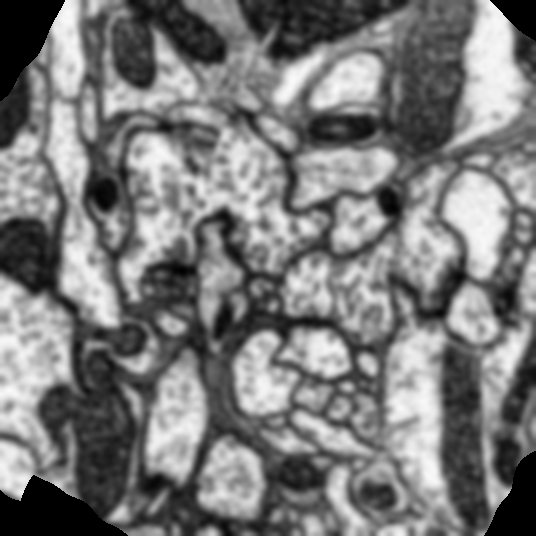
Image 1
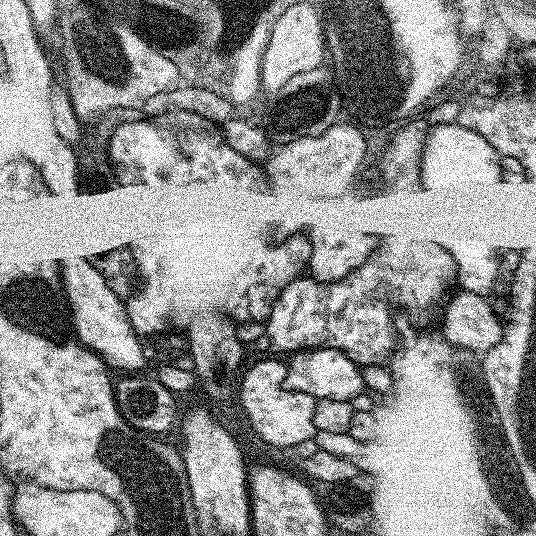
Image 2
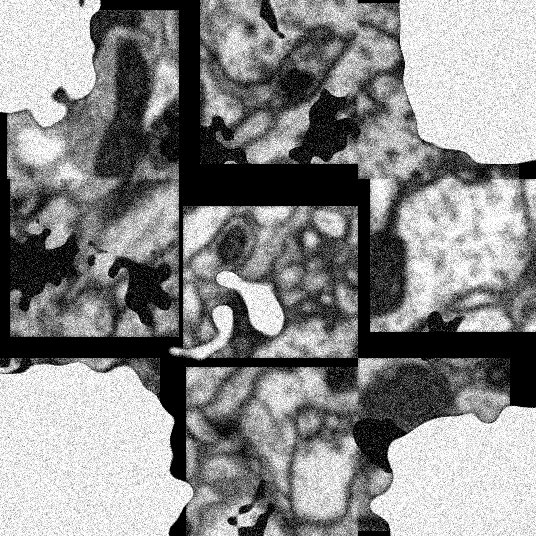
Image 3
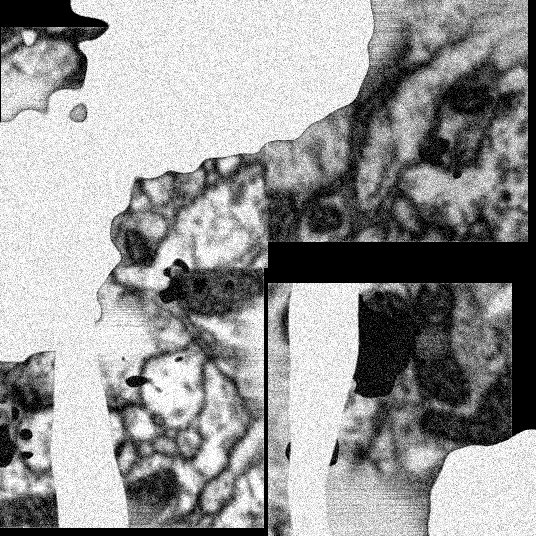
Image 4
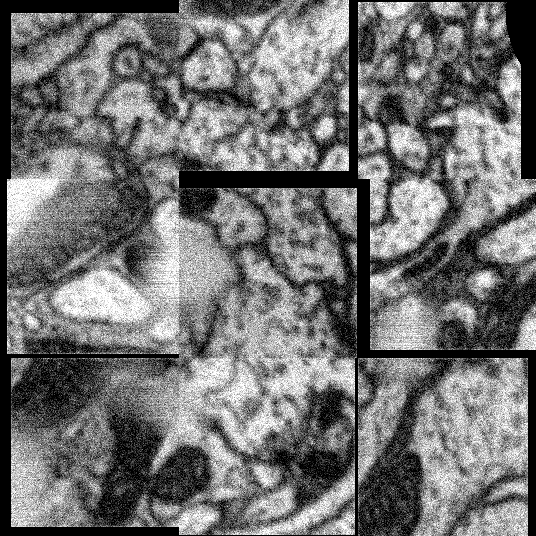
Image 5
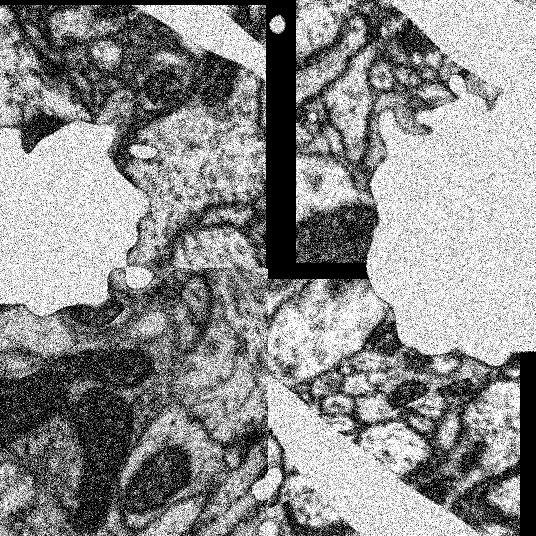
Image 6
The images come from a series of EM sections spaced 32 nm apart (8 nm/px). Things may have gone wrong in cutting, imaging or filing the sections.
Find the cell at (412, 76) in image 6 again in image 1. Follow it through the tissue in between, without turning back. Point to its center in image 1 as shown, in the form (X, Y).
(513, 259)

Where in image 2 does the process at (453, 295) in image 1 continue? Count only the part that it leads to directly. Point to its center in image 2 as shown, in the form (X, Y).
(470, 324)

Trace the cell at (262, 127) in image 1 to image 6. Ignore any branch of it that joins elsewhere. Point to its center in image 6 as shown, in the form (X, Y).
(196, 296)

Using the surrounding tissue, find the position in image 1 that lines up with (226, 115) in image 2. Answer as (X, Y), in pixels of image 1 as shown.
(260, 110)

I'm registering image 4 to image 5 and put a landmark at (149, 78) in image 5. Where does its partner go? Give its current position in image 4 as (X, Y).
(167, 434)

